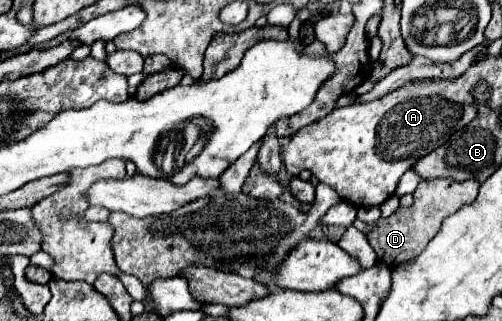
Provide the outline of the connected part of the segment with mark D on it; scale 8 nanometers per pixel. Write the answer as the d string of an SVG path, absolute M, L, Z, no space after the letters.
M428 179L428 181L420 181L416 195L414 195L414 203L412 207L400 207L392 217L382 219L372 223L372 229L366 233L374 253L376 253L376 265L386 265L388 269L396 269L402 263L412 261L416 255L420 255L428 241L440 231L442 219L446 219L448 215L452 215L454 211L458 211L462 205L468 205L476 199L478 195L478 187L480 183L476 179L468 179L468 181L448 181L448 179Z

